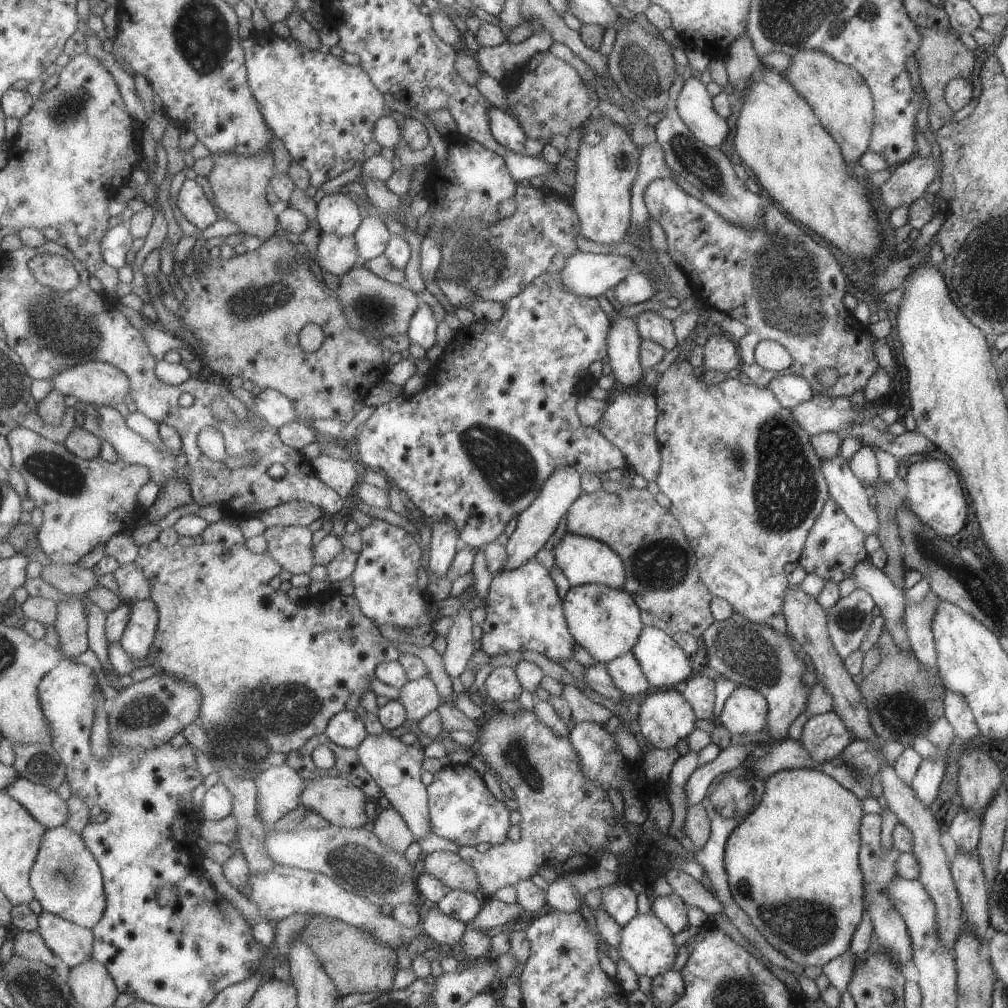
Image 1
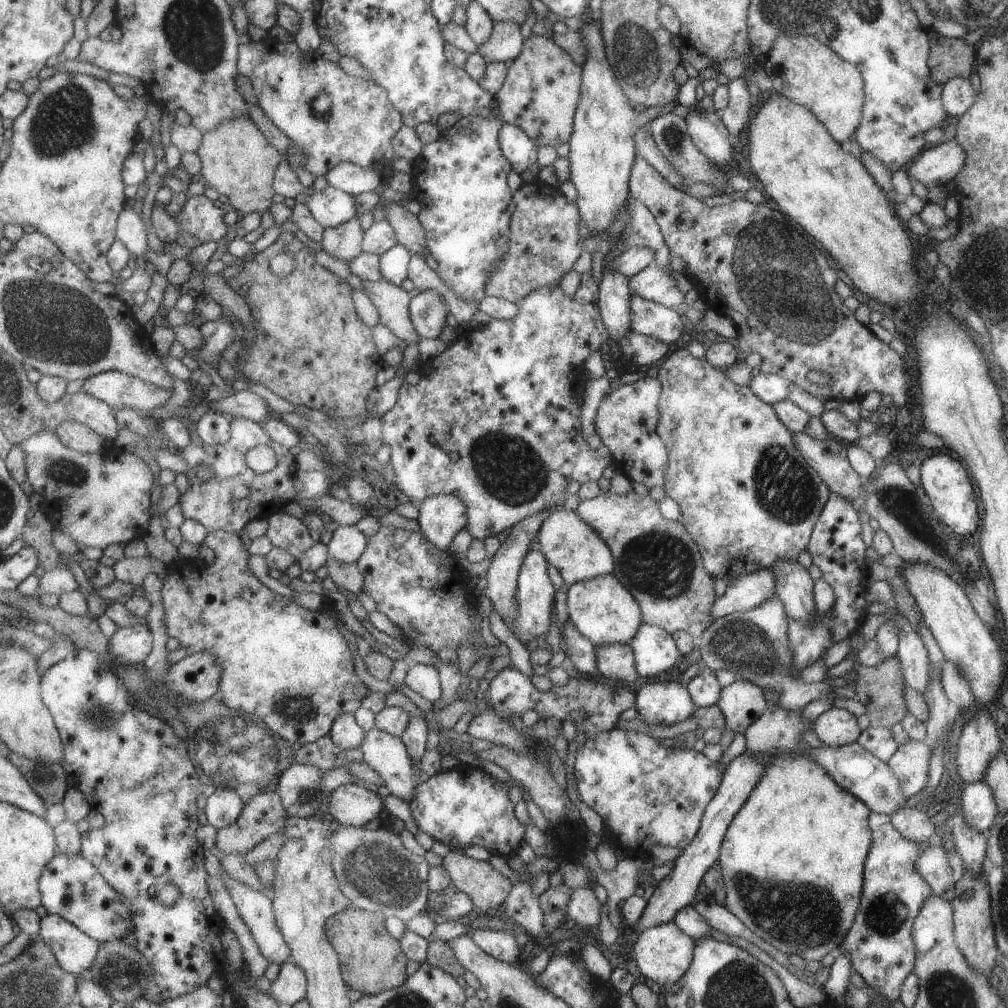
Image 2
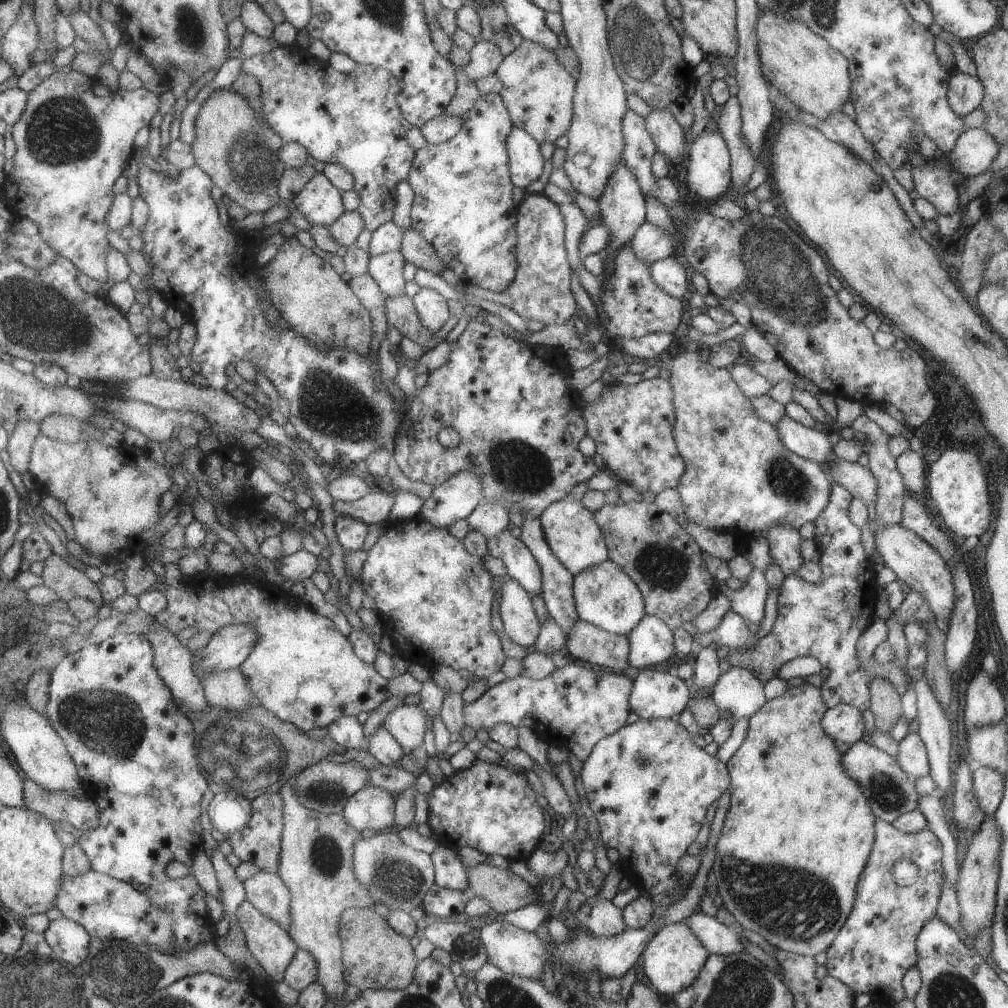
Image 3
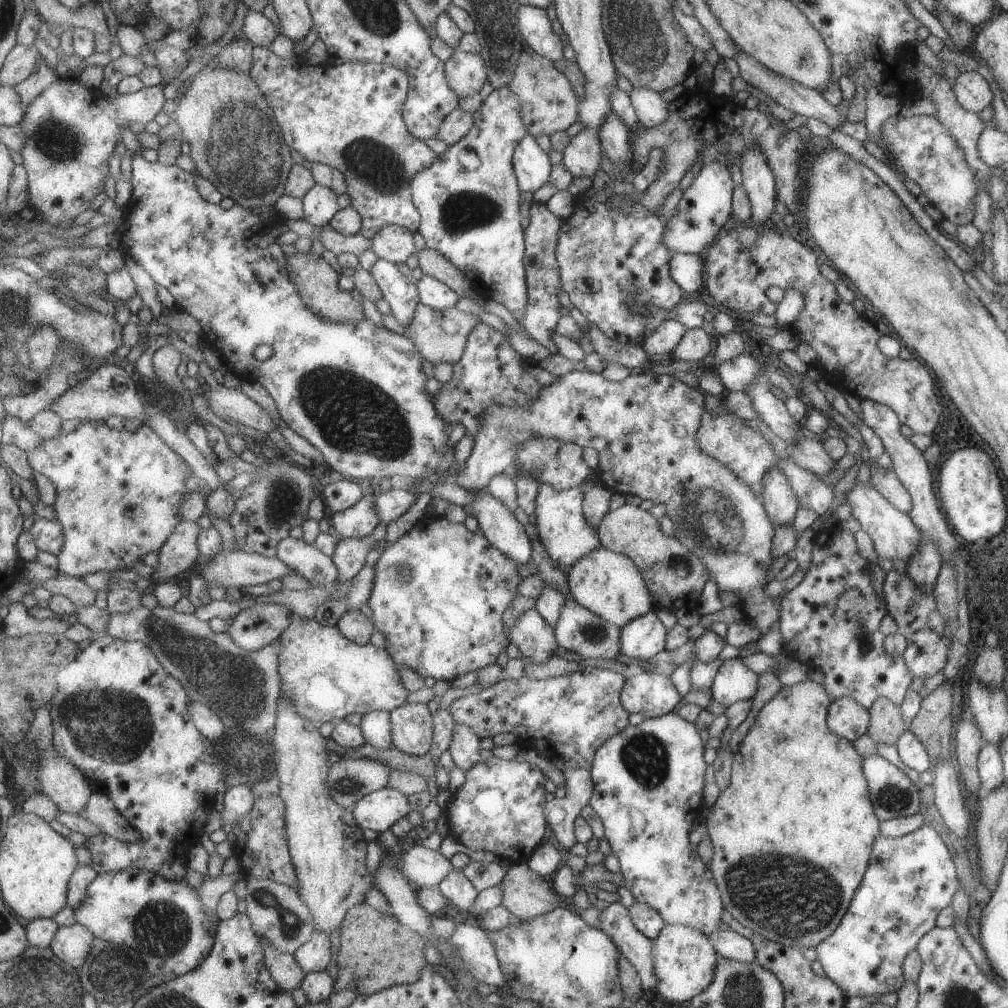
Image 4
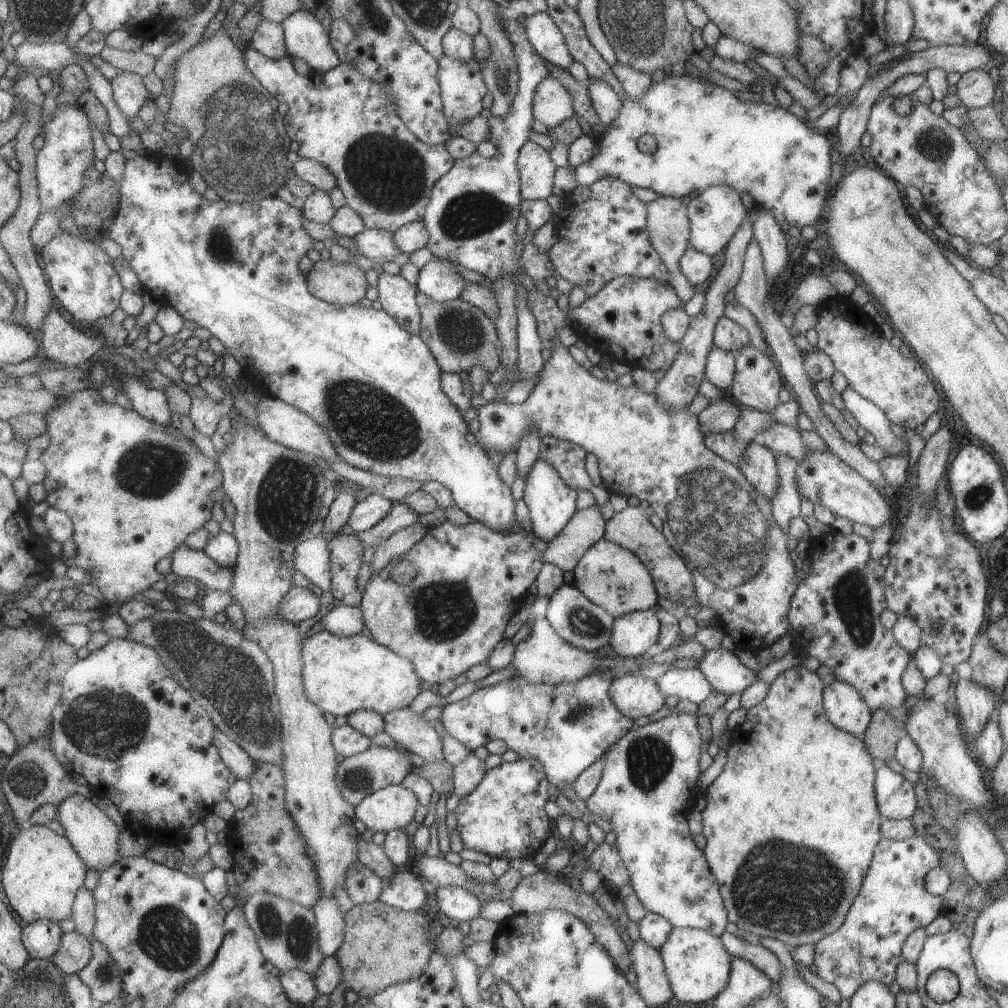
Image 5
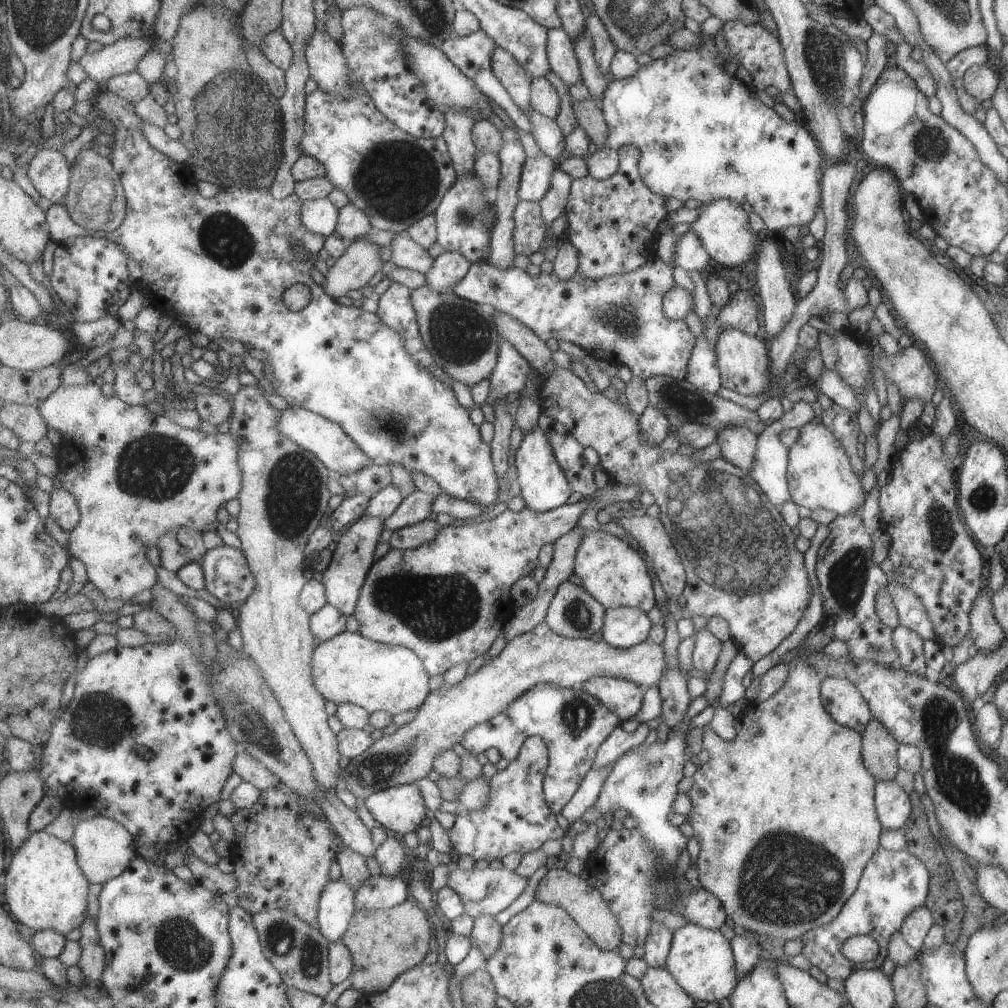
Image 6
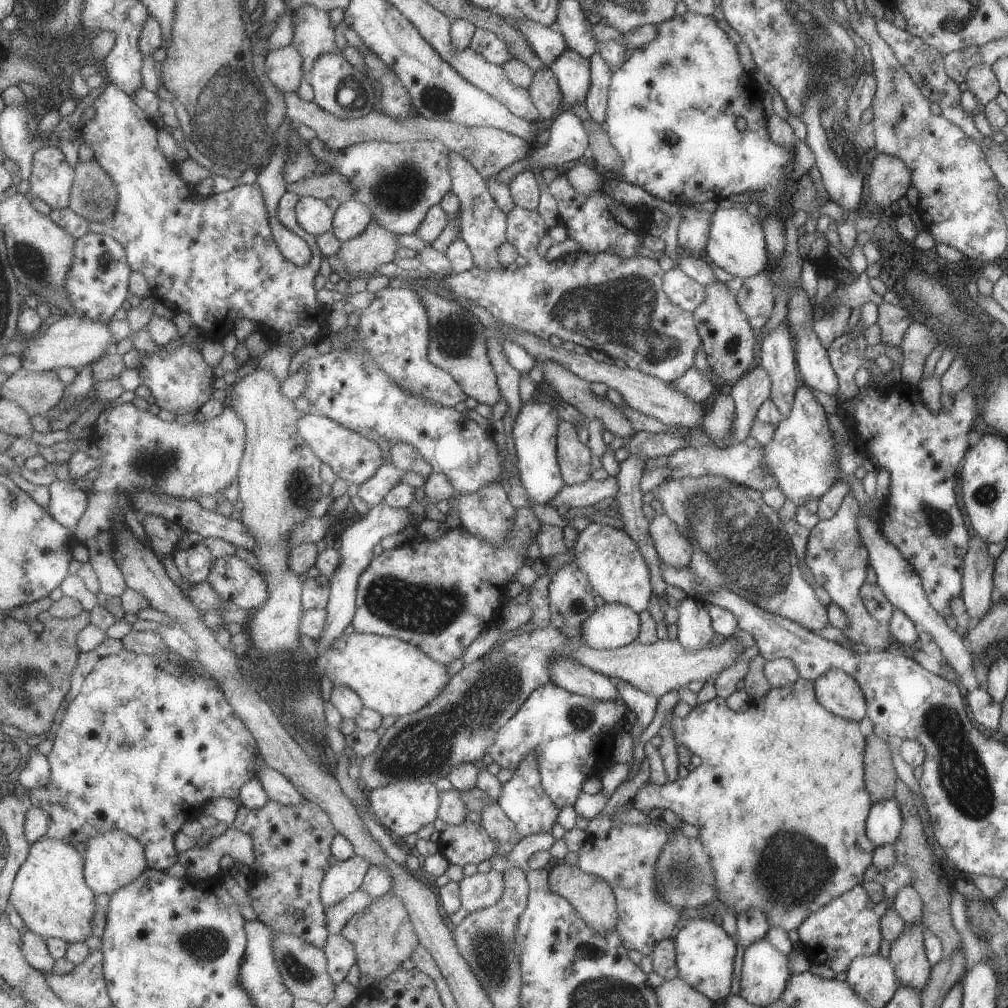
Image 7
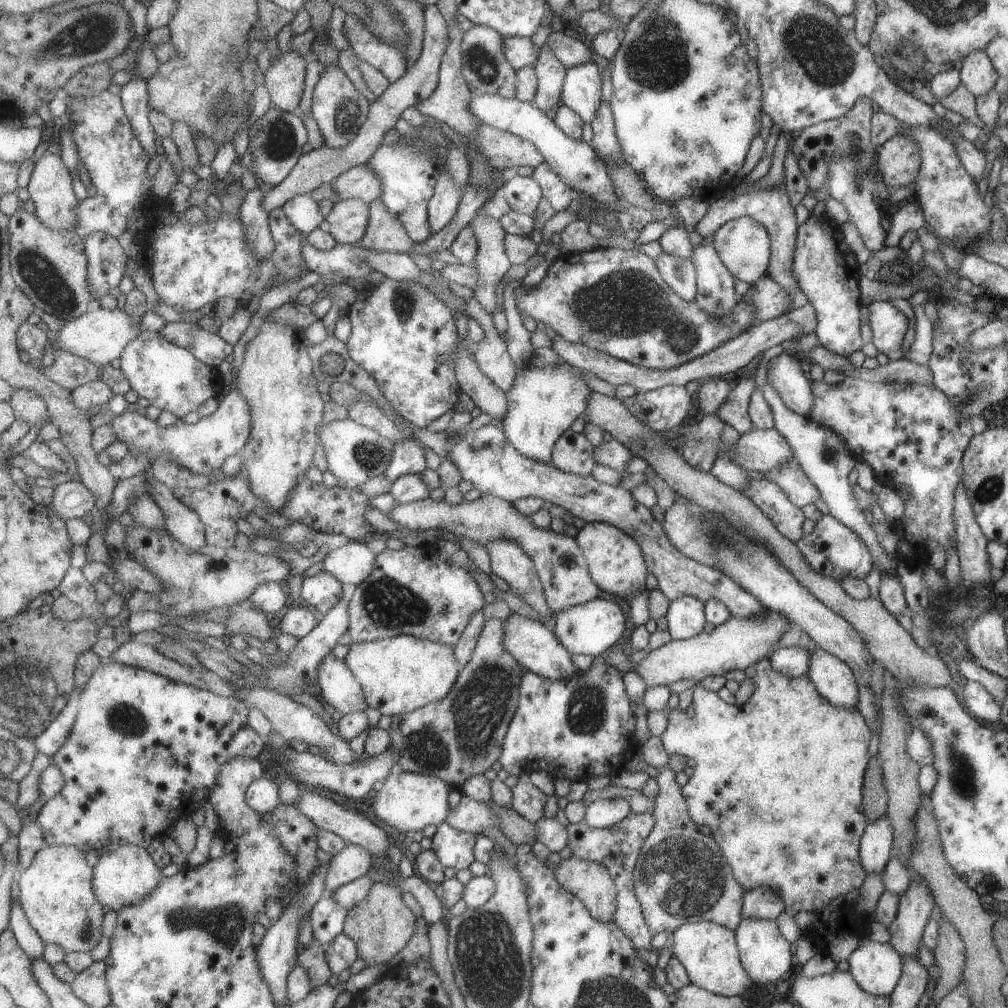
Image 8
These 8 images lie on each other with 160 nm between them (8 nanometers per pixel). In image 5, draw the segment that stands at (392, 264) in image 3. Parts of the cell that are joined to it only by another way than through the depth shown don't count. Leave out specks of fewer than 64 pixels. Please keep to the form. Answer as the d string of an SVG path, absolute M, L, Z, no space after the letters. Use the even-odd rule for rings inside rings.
M381 272L377 286L382 308L390 312L404 329L419 336L423 332L422 314L417 300L419 287L405 280L401 274L391 275Z

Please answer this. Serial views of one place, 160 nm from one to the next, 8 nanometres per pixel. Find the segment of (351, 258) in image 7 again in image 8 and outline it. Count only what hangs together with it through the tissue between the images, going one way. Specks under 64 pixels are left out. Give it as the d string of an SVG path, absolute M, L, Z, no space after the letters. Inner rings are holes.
M375 199L370 203L368 231L359 246L392 253L409 253L415 243L401 219L390 211L383 199Z

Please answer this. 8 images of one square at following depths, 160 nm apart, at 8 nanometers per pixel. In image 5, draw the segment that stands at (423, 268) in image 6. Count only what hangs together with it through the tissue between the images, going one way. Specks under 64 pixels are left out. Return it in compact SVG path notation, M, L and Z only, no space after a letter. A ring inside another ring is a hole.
M367 229L354 238L359 254L379 263L395 262L405 266L411 262L409 253L403 252L396 243L394 232L387 229Z

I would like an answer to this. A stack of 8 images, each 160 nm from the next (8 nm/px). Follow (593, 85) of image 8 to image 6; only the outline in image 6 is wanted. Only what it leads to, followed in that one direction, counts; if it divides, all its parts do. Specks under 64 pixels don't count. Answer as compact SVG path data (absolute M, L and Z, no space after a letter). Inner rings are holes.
M563 27L549 29L548 55L552 70L569 86L582 82L574 40Z

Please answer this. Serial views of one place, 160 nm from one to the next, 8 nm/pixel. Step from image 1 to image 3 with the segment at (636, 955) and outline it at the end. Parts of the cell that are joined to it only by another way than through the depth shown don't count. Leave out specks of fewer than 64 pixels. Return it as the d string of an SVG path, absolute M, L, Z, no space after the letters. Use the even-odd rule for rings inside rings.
M683 921L663 926L651 940L646 942L642 952L641 978L663 996L671 996L687 988L697 978L698 972L709 954Z

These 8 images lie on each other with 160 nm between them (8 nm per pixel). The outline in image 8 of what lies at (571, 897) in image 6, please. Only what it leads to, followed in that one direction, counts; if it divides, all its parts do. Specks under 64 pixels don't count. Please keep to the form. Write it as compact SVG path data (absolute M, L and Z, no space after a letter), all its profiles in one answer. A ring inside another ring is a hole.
M571 856L555 866L557 880L578 896L591 916L602 923L613 919L615 880L603 863Z

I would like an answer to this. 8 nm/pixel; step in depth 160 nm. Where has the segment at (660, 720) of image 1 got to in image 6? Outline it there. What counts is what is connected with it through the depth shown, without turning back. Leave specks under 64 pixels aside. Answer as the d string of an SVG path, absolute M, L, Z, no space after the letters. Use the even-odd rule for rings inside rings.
M593 677L584 680L578 688L588 692L621 717L622 721L640 711L642 688L631 681L611 677Z

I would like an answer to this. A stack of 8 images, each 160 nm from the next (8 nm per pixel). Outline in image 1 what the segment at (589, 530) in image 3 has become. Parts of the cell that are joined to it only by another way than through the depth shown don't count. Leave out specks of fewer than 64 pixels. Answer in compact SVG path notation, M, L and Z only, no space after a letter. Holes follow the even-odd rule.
M567 530L558 543L551 543L550 546L555 558L555 566L562 570L571 586L599 583L611 588L623 589L626 572L620 556L600 540Z

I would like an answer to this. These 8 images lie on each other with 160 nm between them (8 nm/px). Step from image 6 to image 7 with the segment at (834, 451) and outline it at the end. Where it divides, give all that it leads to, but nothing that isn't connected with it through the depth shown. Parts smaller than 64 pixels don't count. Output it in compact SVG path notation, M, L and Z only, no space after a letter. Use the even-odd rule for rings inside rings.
M799 383L793 394L791 414L776 425L771 442L763 446L761 462L777 480L778 489L794 506L816 498L819 500L841 477L839 460L833 456L833 440L827 423L827 410L813 397L812 391Z

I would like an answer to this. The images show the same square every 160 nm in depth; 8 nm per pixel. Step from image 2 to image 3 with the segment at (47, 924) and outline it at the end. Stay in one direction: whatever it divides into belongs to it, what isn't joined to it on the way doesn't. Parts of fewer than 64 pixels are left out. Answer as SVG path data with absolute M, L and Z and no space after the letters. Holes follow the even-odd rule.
M65 916L55 919L44 932L57 956L73 966L82 965L90 953L91 933Z

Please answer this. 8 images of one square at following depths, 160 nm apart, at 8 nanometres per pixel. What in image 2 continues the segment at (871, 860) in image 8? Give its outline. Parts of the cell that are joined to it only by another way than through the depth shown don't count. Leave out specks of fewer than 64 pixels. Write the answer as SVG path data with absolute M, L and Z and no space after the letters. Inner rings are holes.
M855 742L838 747L823 746L816 749L804 746L804 751L807 751L843 790L861 800L871 813L879 813L889 817L907 804L906 796L901 792L899 781L889 765L876 759L859 743Z

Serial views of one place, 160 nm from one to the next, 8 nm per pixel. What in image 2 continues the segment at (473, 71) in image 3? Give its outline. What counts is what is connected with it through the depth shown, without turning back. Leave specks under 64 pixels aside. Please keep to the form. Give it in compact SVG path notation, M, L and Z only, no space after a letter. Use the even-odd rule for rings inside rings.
M497 21L491 38L478 50L489 63L510 63L523 50L524 40L521 28L511 21Z

